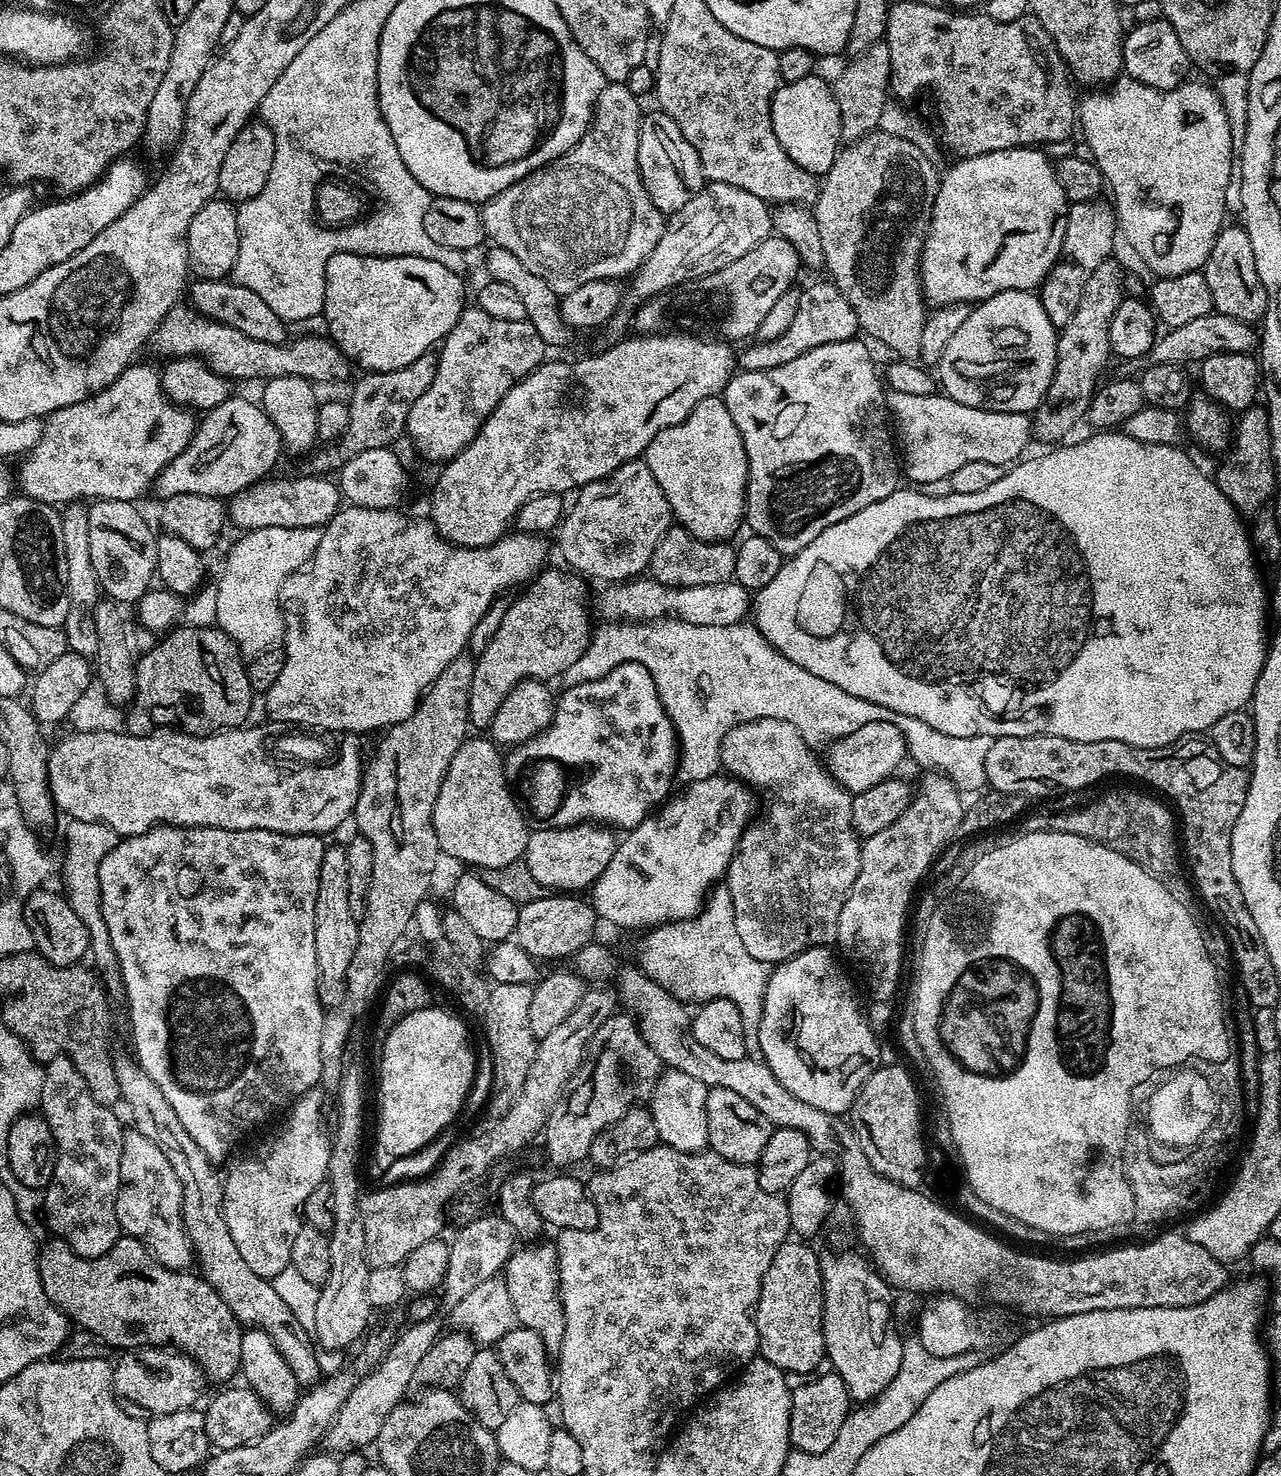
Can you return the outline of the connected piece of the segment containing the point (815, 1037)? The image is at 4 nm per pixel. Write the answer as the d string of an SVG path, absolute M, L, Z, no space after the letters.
M828 946L807 948L769 971L762 1022L754 1040L760 1043L759 1055L774 1070L774 1078L794 1098L840 1116L851 1109L860 1087L882 1061L881 1041L869 1026L862 1004L860 1008L851 996L852 980L832 951Z

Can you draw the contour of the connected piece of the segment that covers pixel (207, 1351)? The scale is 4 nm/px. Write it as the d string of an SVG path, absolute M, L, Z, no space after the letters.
M121 1235L120 1239L114 1242L114 1246L106 1254L102 1254L98 1258L82 1258L78 1254L74 1254L74 1250L70 1250L70 1246L66 1246L66 1242L55 1238L48 1238L48 1241L39 1245L36 1261L38 1262L38 1270L42 1278L42 1290L46 1290L46 1298L50 1298L53 1306L60 1309L73 1325L76 1324L80 1328L85 1328L92 1336L97 1336L104 1344L109 1344L115 1350L131 1350L134 1348L142 1348L145 1346L175 1346L179 1351L185 1352L187 1356L200 1366L205 1377L209 1381L224 1380L220 1382L228 1382L233 1375L234 1377L240 1371L240 1359L242 1358L242 1325L239 1320L234 1318L234 1314L230 1310L230 1306L226 1306L226 1302L222 1302L222 1298L218 1294L218 1290L214 1290L204 1281L203 1276L192 1270L177 1270L175 1268L167 1268L157 1262L150 1255L144 1244L134 1236Z

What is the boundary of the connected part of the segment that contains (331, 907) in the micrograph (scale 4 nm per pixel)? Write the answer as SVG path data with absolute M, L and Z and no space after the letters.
M325 847L322 854L322 870L318 870L318 902L314 906L314 950L318 950L318 974L320 1003L333 1006L339 1003L345 992L346 970L350 970L350 958L354 958L354 946L358 946L357 913L352 913L354 898L350 894L350 869L346 863L346 847Z

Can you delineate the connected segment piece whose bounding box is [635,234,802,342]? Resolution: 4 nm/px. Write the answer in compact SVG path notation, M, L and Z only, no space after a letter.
M778 235L767 236L750 254L742 254L738 262L730 262L730 266L722 266L709 276L691 280L680 285L673 292L663 292L651 296L635 309L636 328L640 334L655 334L665 331L672 320L672 312L680 316L689 308L696 316L716 316L716 328L721 337L729 341L747 341L755 337L758 326L762 326L762 318L774 306L776 299L797 283L796 275L802 272L799 254Z

